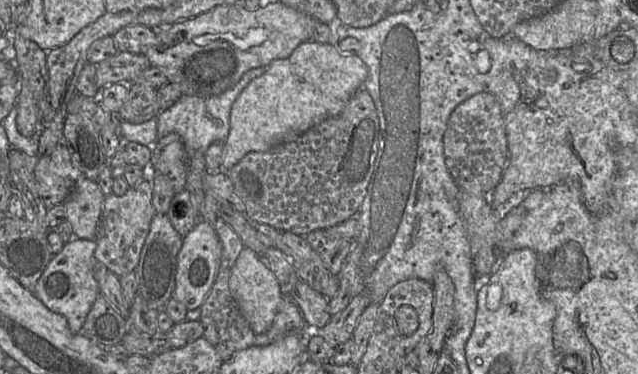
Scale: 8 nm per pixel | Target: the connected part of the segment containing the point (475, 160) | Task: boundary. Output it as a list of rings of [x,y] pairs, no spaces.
[[[488,92],[478,93],[452,111],[443,136],[444,160],[459,195],[489,196],[507,164],[507,135],[500,104]]]

